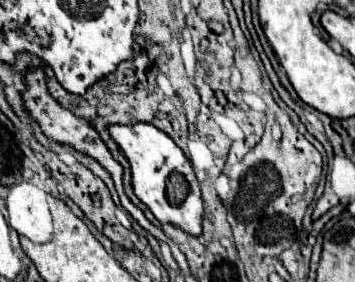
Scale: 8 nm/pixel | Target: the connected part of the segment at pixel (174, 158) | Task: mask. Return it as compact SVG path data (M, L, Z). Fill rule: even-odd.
M145 122L125 124L125 126L115 124L115 126L109 126L109 134L119 144L119 148L123 150L123 154L127 156L127 160L131 164L133 190L135 190L137 198L149 206L149 210L161 224L173 224L173 226L179 226L181 230L185 230L187 234L199 236L201 220L203 220L203 200L201 200L199 182L195 178L195 172L191 168L191 162L185 158L183 150L165 132L161 132L153 124L145 124ZM171 174L181 174L189 184L189 194L179 206L169 204L169 200L165 198L165 182L169 180Z

